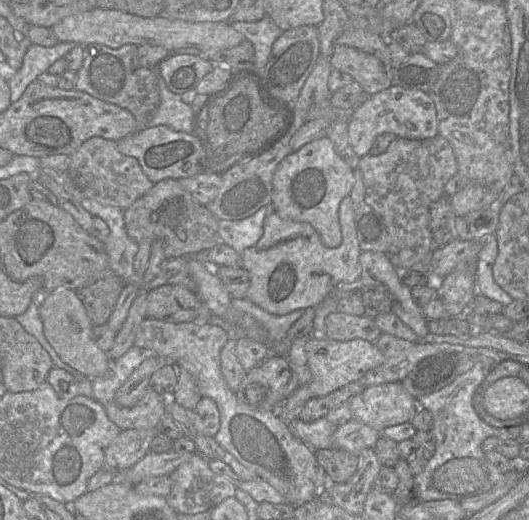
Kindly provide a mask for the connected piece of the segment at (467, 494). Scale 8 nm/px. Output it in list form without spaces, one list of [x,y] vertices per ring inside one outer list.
[[[475,365],[440,390],[417,398],[419,407],[430,411],[433,416],[431,432],[435,437],[435,452],[424,470],[414,476],[416,500],[461,501],[490,491],[504,477],[505,474],[487,460],[481,447],[484,439],[496,437],[497,428],[482,421],[473,406],[474,393],[488,371],[483,365]]]

